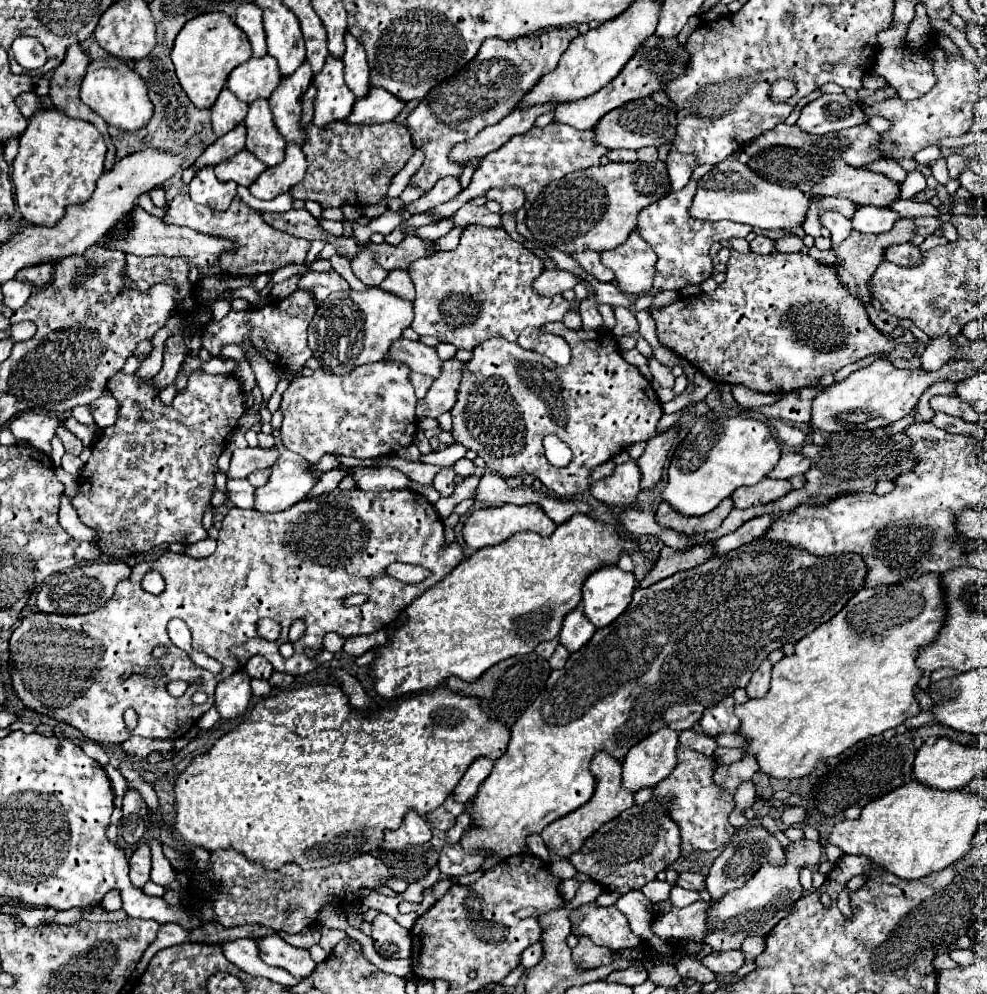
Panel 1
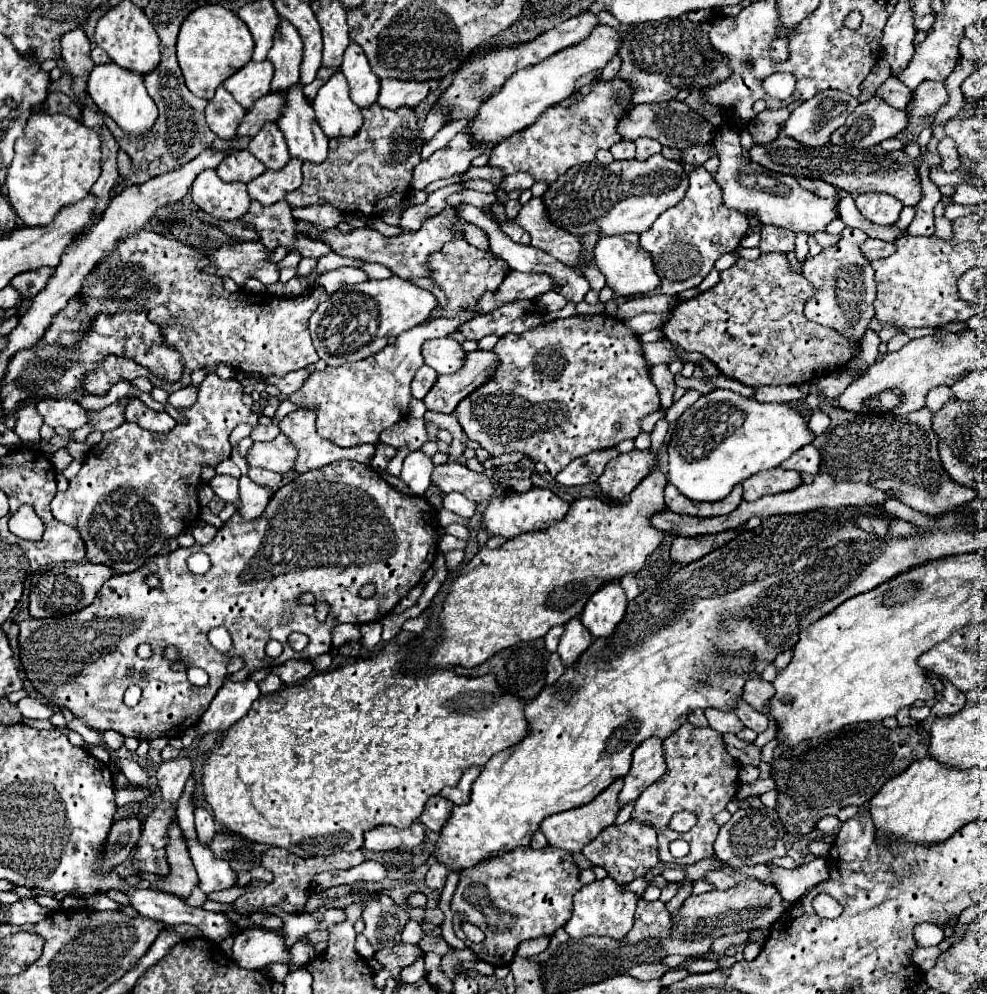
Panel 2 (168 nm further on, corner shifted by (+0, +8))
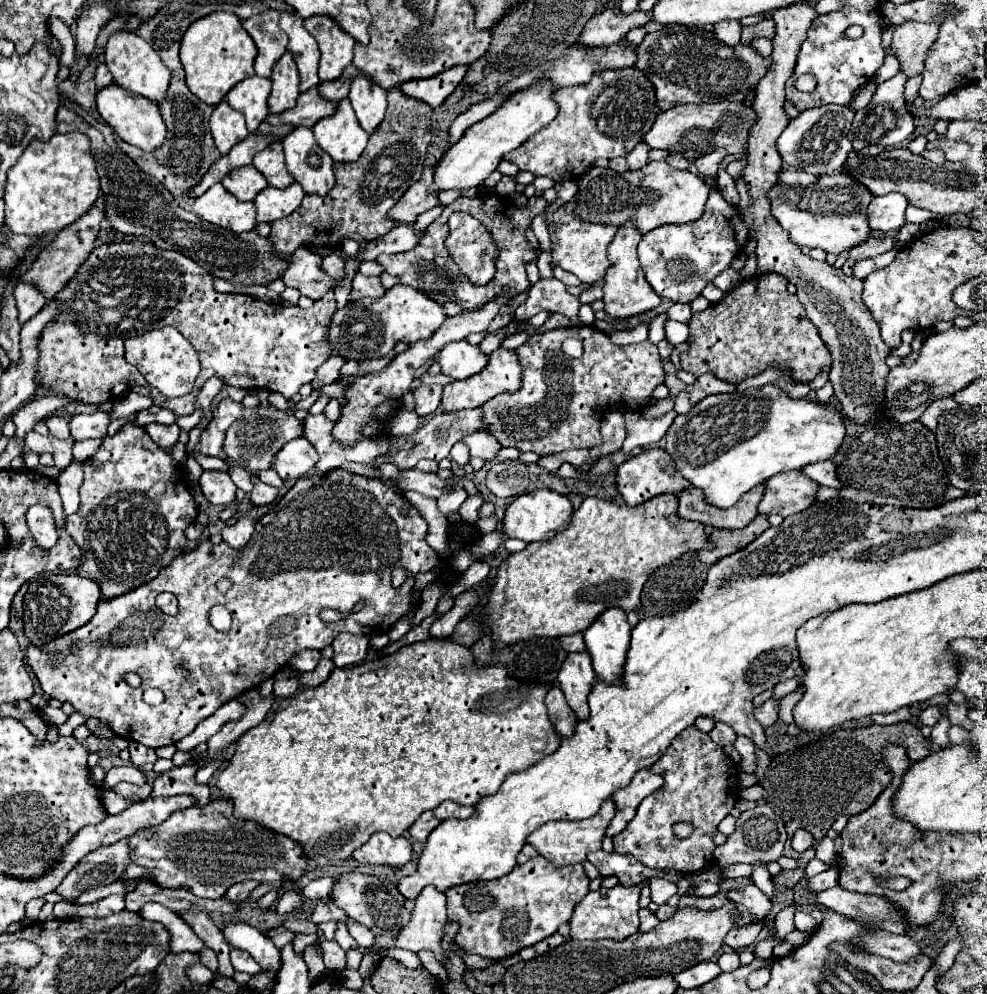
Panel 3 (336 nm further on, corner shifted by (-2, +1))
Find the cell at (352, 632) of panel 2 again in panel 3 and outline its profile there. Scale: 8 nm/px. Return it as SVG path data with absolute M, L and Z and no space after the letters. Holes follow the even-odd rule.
M339 633L333 641L335 657L333 663L337 667L351 667L363 663L369 649L369 637L367 635L351 635L351 633Z

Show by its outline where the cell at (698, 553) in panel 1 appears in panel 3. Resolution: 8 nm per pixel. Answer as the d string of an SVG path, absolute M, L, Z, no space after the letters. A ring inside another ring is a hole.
M757 515L745 529L714 529L711 533L711 543L715 549L699 551L697 557L705 565L715 565L719 559L743 549L747 543L753 543L765 529L769 529L767 515Z

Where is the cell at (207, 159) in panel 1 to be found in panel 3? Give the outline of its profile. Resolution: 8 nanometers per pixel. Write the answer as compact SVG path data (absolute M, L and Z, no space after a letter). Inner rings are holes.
M309 89L299 95L297 105L281 115L269 115L267 121L271 125L277 123L289 123L289 125L303 125L303 127L313 127L319 119L329 117L335 113L339 107L339 101L329 101L319 95L319 89Z

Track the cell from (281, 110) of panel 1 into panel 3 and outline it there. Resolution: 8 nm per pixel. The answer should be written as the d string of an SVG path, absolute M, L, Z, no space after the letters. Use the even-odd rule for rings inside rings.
M295 127L295 131L283 139L283 149L287 171L301 183L303 191L307 195L325 197L335 185L333 161L315 143L313 131L309 127Z

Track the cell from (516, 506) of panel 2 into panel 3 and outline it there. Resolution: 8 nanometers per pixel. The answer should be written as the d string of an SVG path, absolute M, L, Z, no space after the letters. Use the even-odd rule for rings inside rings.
M535 489L531 493L519 495L507 507L507 513L505 513L505 519L503 519L503 533L507 537L521 539L525 543L547 541L553 535L557 535L559 531L569 527L571 515L573 515L573 507L571 507L571 501L565 495L561 495L557 491L551 491L551 489Z

